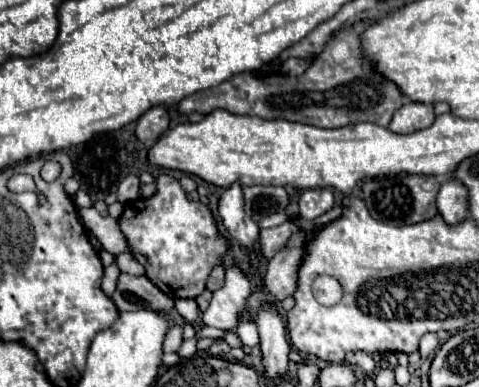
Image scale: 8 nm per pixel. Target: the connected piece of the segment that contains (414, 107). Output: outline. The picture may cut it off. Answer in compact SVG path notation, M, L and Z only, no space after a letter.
M407 101L399 111L395 111L389 129L395 133L413 133L429 127L433 121L435 121L433 105Z

